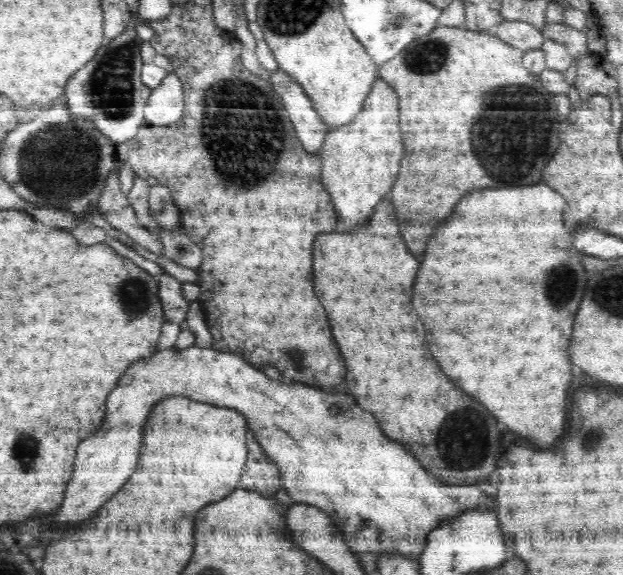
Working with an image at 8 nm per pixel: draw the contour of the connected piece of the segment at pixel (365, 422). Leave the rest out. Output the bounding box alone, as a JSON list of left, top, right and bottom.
[54,344,490,556]

